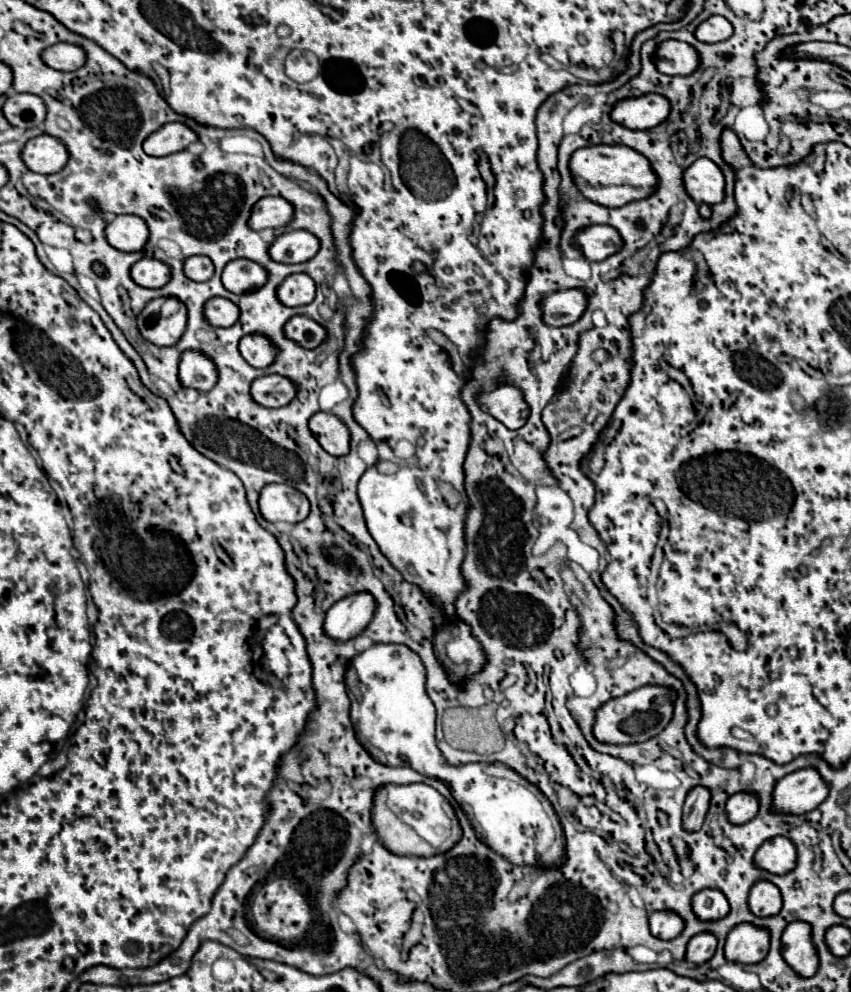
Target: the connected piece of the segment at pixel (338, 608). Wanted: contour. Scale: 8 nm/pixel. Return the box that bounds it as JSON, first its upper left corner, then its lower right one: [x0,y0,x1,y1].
[324,592,376,640]

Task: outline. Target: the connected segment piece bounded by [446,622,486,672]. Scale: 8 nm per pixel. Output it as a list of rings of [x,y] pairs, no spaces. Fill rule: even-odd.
[[[452,622],[452,624],[458,624],[458,638],[446,644],[446,652],[450,660],[456,664],[464,660],[468,668],[472,668],[472,672],[478,672],[486,662],[482,646],[478,644],[478,640],[472,636],[470,628],[464,622]]]

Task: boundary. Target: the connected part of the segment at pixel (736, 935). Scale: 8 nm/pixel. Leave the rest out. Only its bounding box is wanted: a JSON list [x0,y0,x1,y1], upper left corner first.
[724,924,770,964]

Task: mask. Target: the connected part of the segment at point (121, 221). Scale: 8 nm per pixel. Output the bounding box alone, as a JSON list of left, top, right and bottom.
[106,214,148,252]

